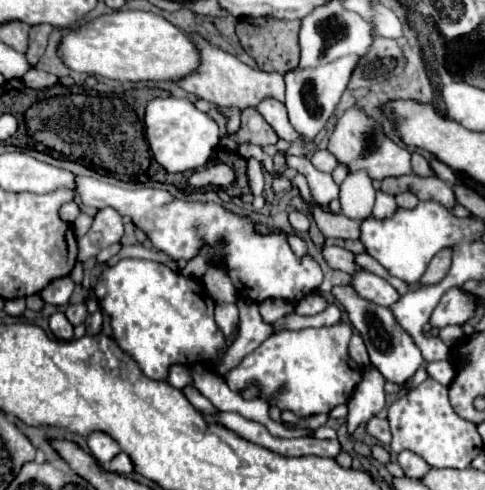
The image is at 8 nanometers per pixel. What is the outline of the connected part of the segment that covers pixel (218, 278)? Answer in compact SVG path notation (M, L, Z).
M210 266L206 272L204 272L204 288L208 292L208 296L222 304L222 302L236 302L236 290L232 286L232 282L228 282L228 276L224 274L224 270L216 268L216 266Z

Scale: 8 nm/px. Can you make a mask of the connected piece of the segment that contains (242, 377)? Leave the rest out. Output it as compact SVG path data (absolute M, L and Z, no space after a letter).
M346 322L322 328L280 330L252 354L244 356L236 368L224 374L224 380L234 392L256 386L258 398L280 410L290 410L296 416L328 414L338 404L348 402L356 384L362 380L362 370L358 370L358 364L348 358L350 336L352 328Z

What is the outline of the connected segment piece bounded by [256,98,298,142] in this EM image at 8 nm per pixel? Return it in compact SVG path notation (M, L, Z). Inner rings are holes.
M264 98L256 110L264 116L264 120L276 130L276 134L282 138L282 140L288 140L288 142L294 142L298 138L296 130L292 128L290 120L288 120L288 114L286 114L286 108L282 102L274 100L274 98Z

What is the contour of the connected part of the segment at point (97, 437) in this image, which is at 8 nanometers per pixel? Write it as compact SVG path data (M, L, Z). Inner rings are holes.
M90 434L88 448L92 450L92 456L104 466L120 452L120 446L116 446L116 440L108 438L106 434Z

